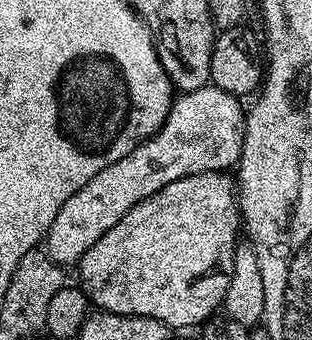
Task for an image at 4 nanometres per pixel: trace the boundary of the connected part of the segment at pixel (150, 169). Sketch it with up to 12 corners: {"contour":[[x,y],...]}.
{"contour":[[206,85],[63,201],[43,250],[83,253],[163,185],[236,168],[246,108]]}

